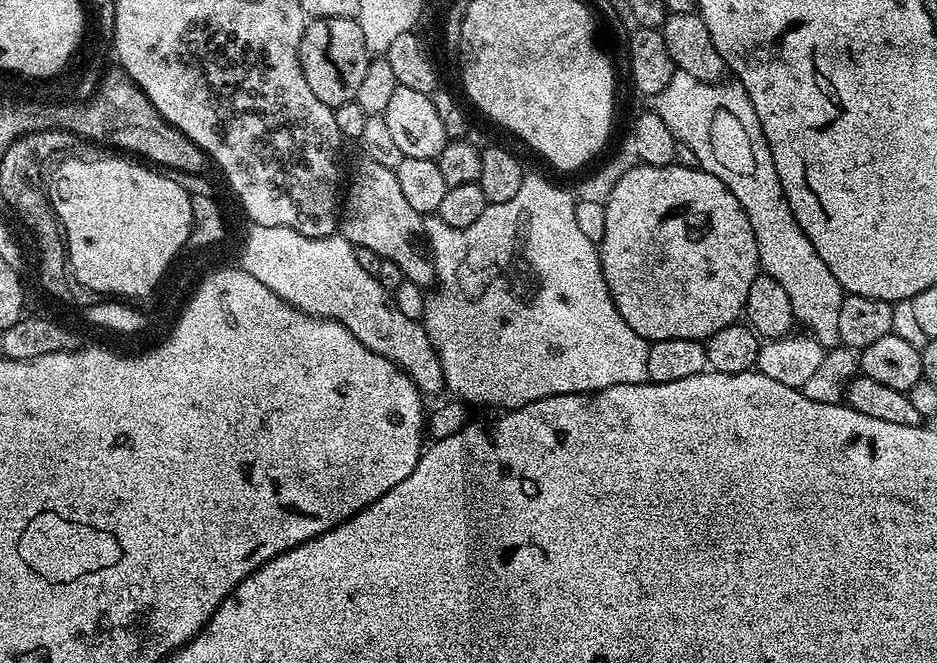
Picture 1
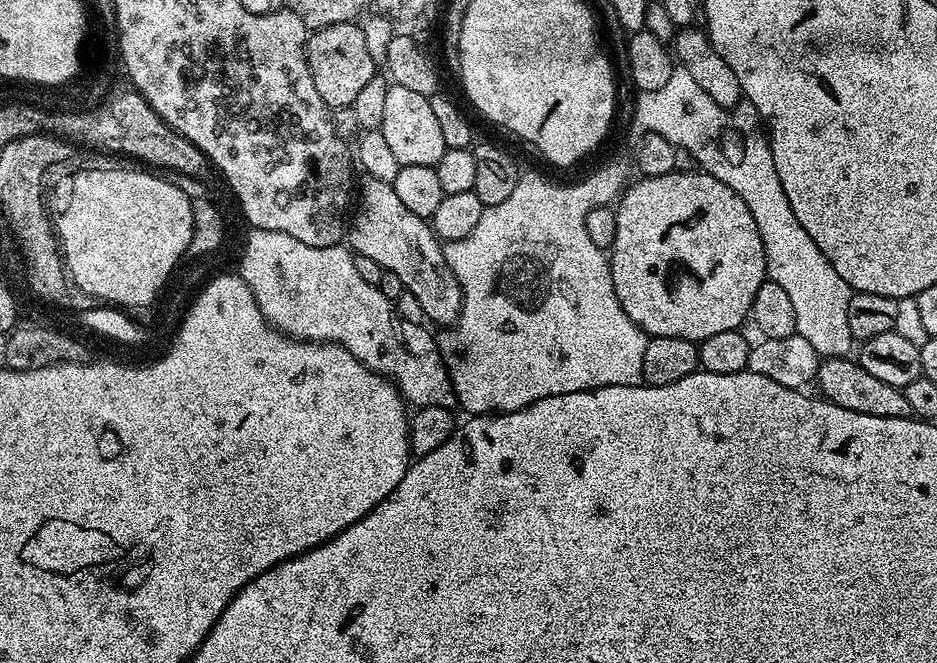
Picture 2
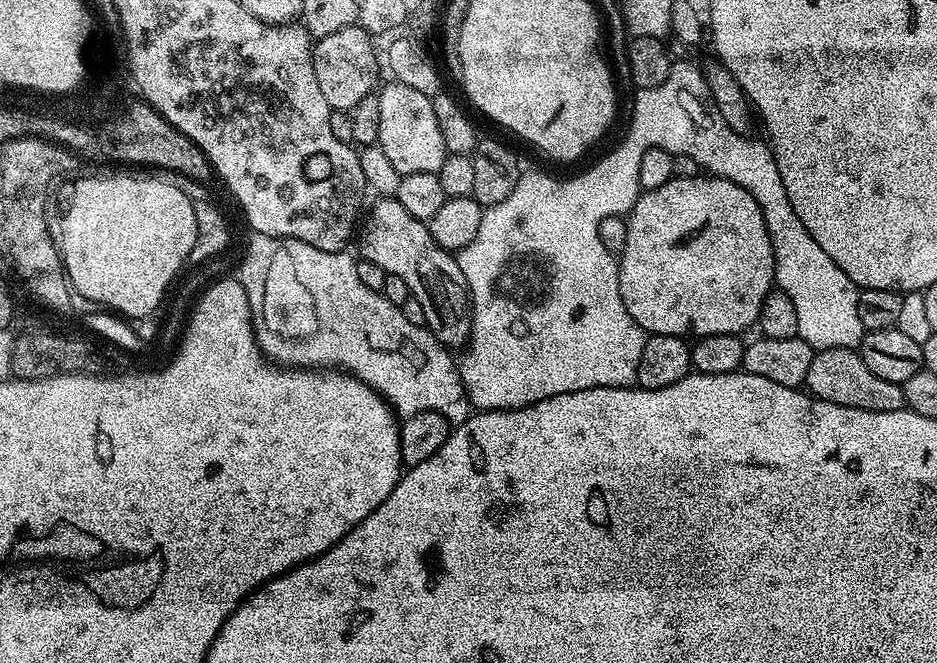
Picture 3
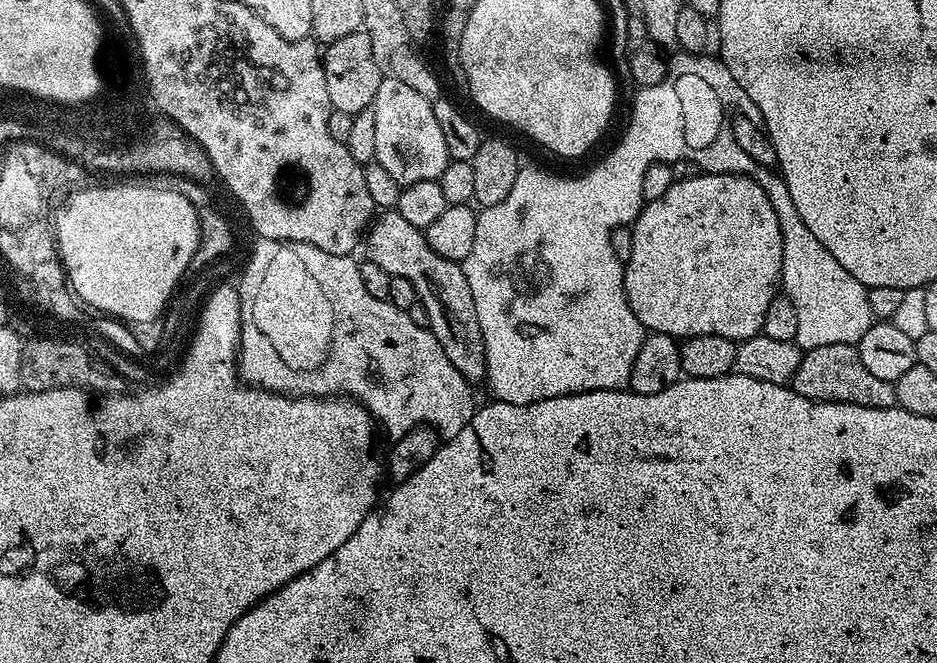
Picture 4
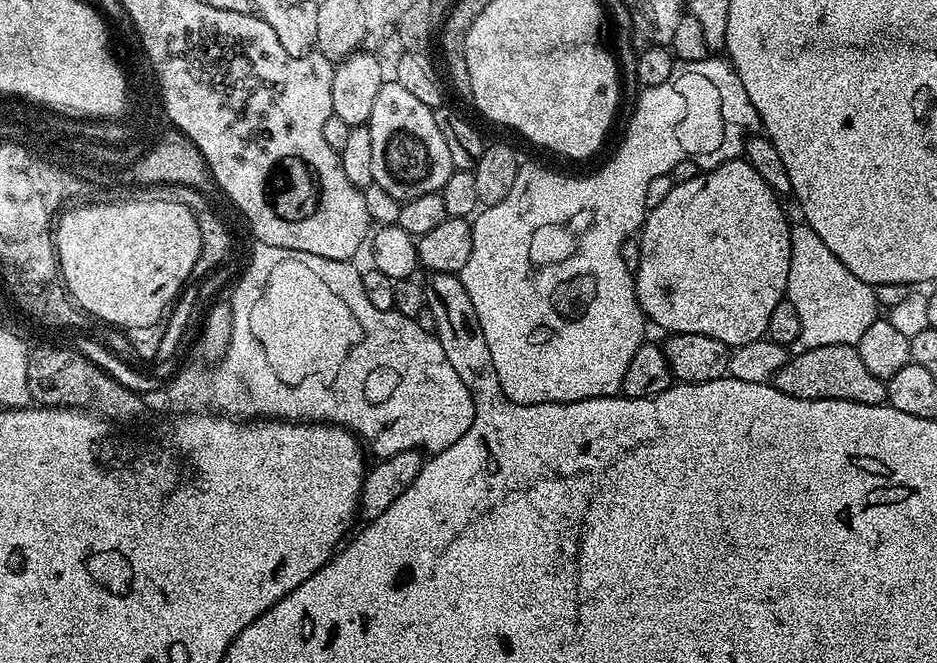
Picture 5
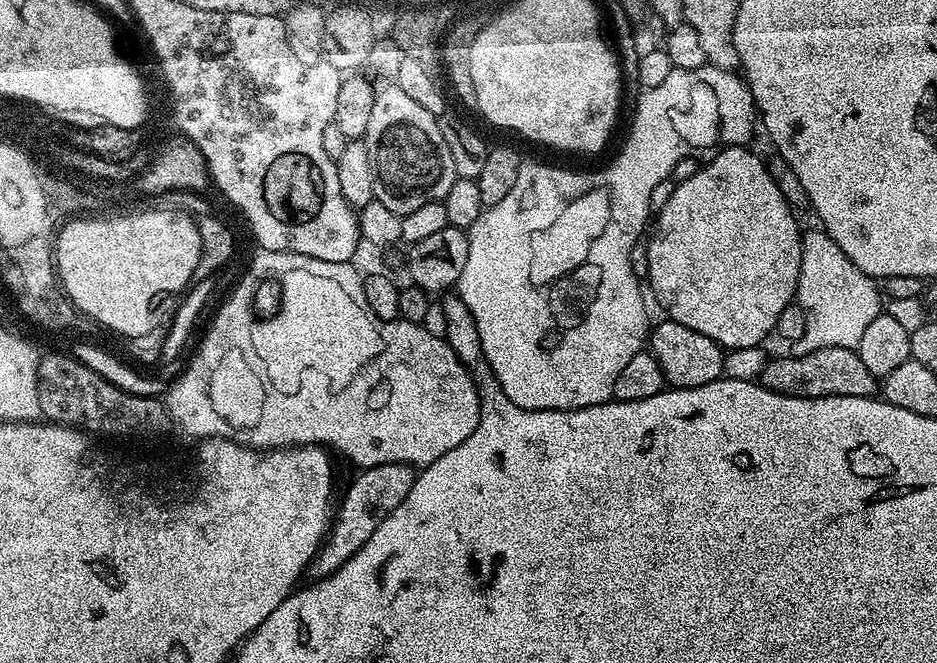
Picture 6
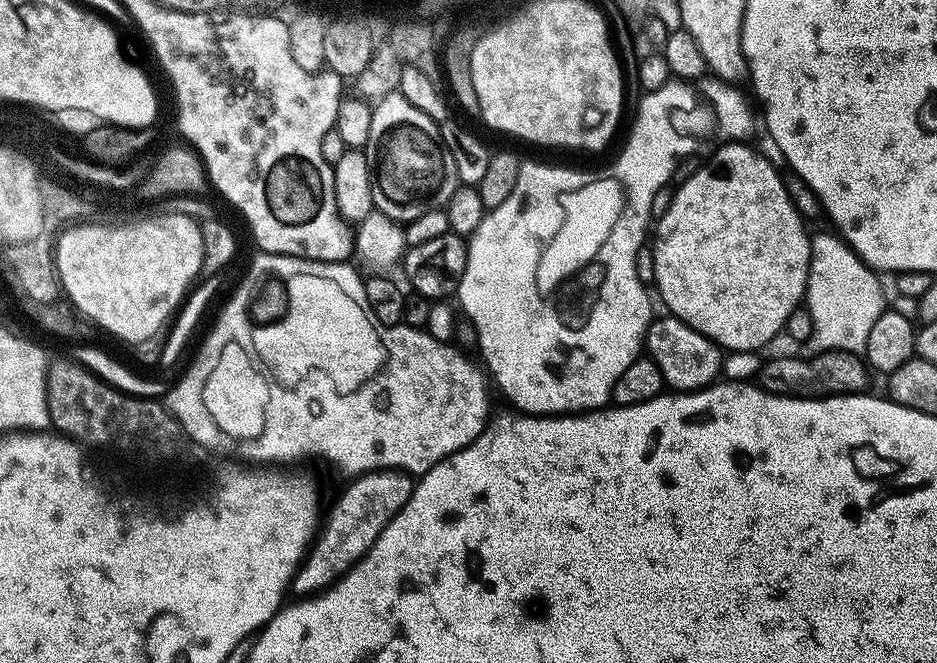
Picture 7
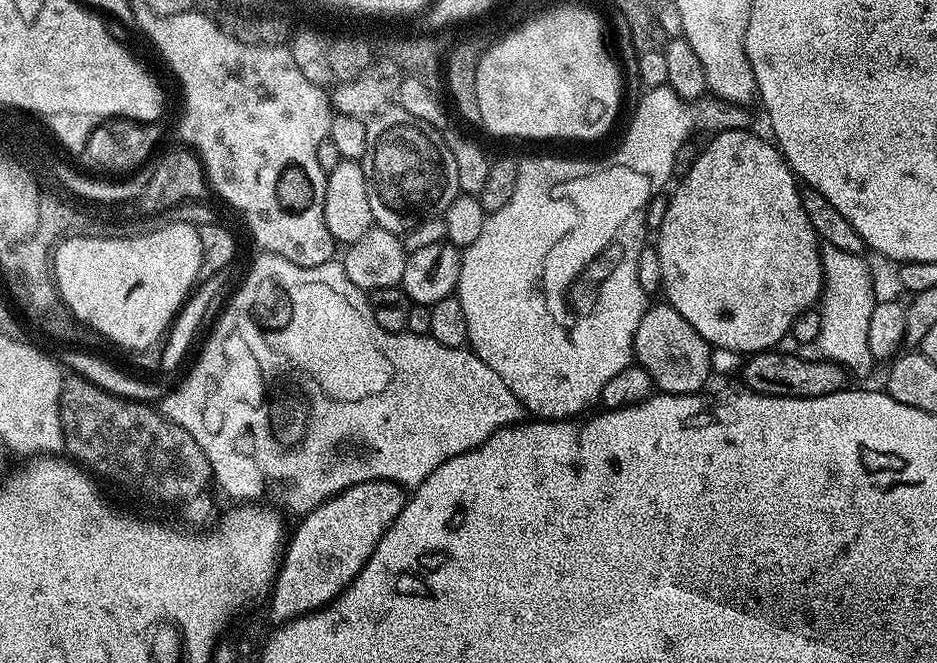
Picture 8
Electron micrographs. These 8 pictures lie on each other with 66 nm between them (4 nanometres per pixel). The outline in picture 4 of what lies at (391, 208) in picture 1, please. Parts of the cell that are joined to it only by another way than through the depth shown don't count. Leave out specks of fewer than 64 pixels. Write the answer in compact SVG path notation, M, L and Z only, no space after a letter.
M394 210L382 212L371 221L366 232L367 259L382 266L382 270L386 270L389 276L401 276L412 283L419 307L424 307L424 312L428 315L427 327L434 338L438 338L438 346L446 350L446 358L454 362L462 375L469 378L483 377L486 372L484 335L478 326L474 294L470 294L470 282L466 282L463 267L457 261L442 258L442 254L434 254L423 231L410 226L402 214Z

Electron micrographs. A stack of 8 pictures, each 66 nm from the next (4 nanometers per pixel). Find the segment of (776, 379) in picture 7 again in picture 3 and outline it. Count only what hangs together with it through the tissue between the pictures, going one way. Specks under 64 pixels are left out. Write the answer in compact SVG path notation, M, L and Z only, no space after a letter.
M855 348L815 351L803 387L809 396L838 406L850 406L854 410L893 412L904 407L903 387L894 382L886 382L886 378L878 378L878 374L873 374L866 362L862 362L860 353Z

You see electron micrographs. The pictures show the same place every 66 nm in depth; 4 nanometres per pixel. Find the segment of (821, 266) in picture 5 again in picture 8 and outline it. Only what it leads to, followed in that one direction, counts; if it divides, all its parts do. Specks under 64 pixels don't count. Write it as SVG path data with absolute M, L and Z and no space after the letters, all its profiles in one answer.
M821 247L824 286L820 289L818 301L820 333L816 340L811 340L799 349L798 354L802 359L833 360L845 369L853 368L856 372L864 372L874 364L874 357L868 349L870 314L874 299L869 286L869 265L865 262L863 264L860 259L861 257L853 252Z

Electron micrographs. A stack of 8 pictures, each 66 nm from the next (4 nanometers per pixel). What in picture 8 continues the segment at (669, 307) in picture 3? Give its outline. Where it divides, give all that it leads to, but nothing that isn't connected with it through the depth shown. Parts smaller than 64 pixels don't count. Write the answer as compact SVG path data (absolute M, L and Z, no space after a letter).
M729 128L720 130L716 137L705 148L699 149L696 161L690 170L679 181L676 193L668 196L668 209L659 231L655 233L654 247L658 258L662 262L662 296L671 304L694 330L712 348L725 348L726 350L741 354L755 354L775 349L776 344L783 336L787 337L792 330L792 323L806 311L809 311L819 301L820 289L824 286L822 275L822 262L820 261L821 241L816 239L816 232L810 226L810 218L806 218L806 210L800 201L798 177L788 166L783 152L771 139L763 140L760 136L748 132L744 128Z

